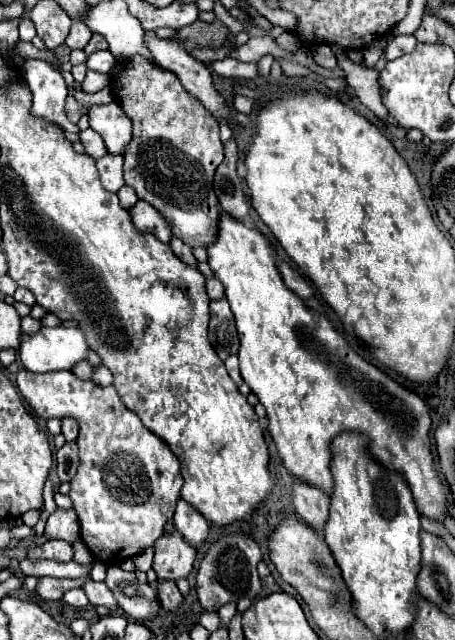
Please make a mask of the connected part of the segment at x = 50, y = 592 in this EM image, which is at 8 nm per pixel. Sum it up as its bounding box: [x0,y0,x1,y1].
[36,576,80,600]

